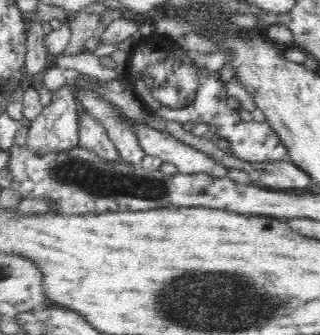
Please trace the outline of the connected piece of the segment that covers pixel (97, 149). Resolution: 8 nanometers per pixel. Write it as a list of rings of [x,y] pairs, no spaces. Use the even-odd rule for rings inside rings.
[[[81,109],[78,114],[79,134],[78,144],[95,152],[99,157],[107,161],[117,161],[117,163],[129,163],[121,158],[116,146],[111,142],[105,127],[99,120],[89,115],[87,111]]]

